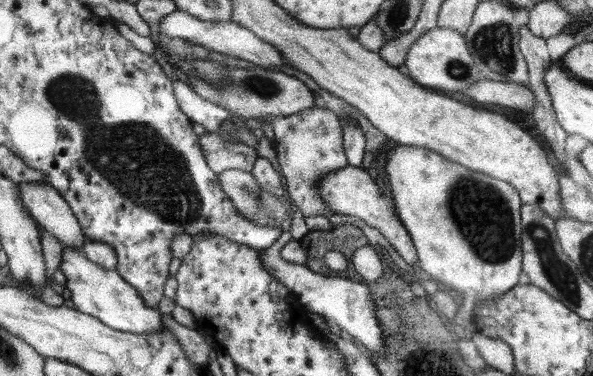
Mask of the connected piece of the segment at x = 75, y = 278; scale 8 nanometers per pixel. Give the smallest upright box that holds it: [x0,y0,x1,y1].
[60,246,162,334]

